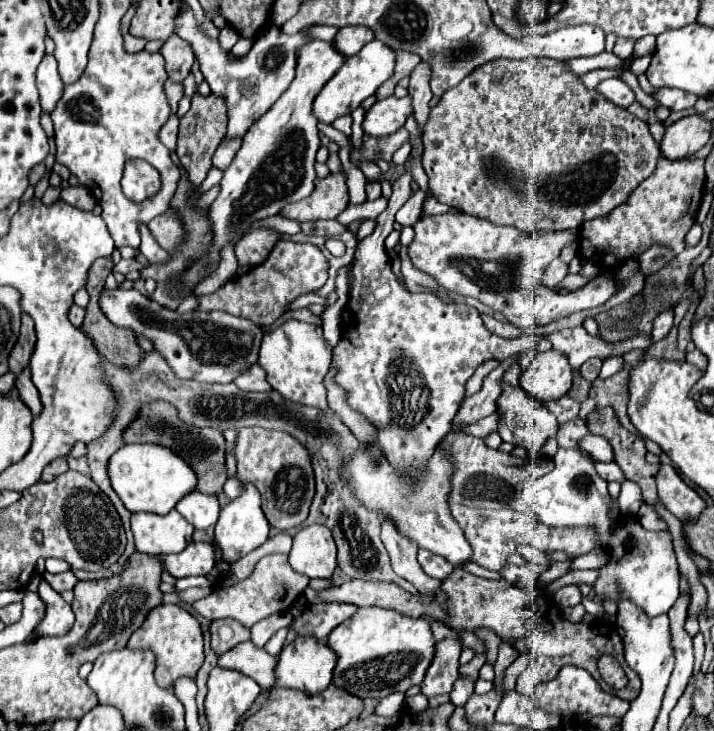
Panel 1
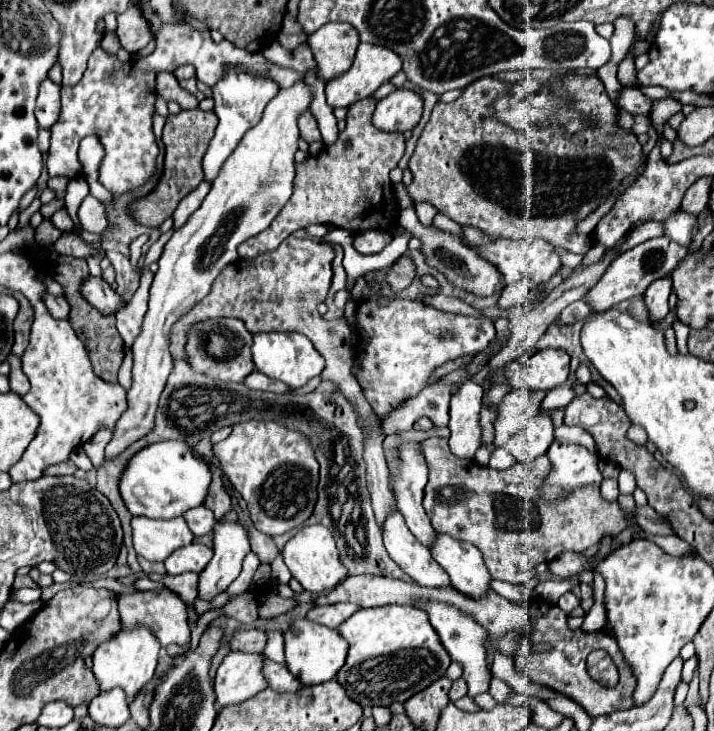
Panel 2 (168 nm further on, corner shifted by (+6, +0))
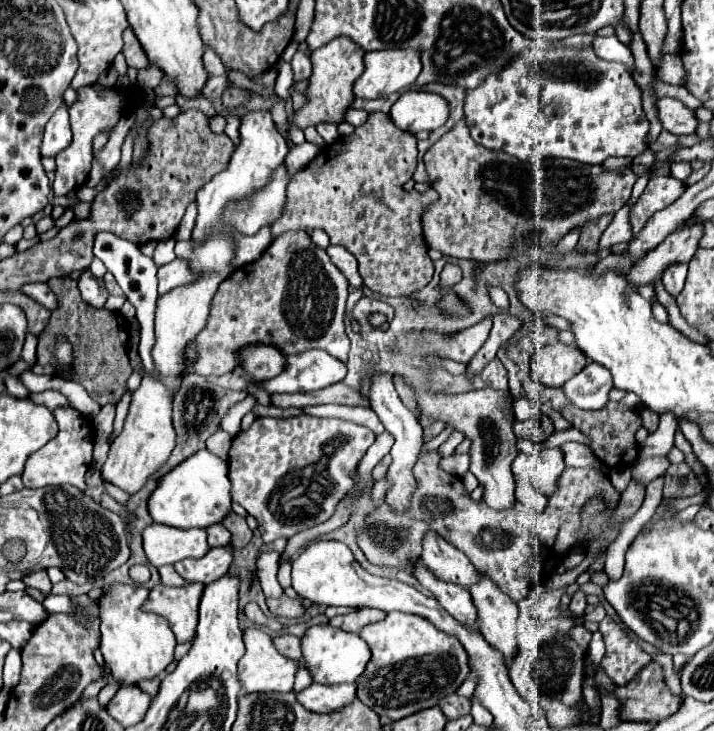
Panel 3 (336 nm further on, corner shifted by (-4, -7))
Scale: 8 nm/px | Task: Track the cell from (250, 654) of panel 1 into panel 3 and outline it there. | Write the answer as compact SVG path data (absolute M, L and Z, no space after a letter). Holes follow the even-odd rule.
M313 683L309 689L295 693L297 701L315 713L331 713L351 705L357 699L357 685L343 683L343 685L319 685Z

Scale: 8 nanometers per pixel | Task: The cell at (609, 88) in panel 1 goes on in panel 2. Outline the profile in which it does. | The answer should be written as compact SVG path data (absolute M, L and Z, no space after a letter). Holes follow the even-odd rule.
M621 88L617 96L617 104L621 110L629 114L649 114L651 110L651 100L637 88Z

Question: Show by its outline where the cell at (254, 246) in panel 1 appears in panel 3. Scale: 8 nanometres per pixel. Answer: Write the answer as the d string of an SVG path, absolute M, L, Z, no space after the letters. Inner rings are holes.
M369 113L367 121L361 127L355 127L351 135L339 137L335 143L323 147L319 155L293 177L293 181L287 185L287 207L283 209L283 215L273 223L273 237L291 229L311 231L319 227L329 235L331 245L341 245L351 255L355 255L359 263L359 275L367 289L385 297L411 297L415 291L423 289L435 273L433 261L427 255L429 247L423 239L421 227L421 215L431 205L431 199L417 191L407 193L401 187L411 179L415 165L415 137L397 129L385 113Z

